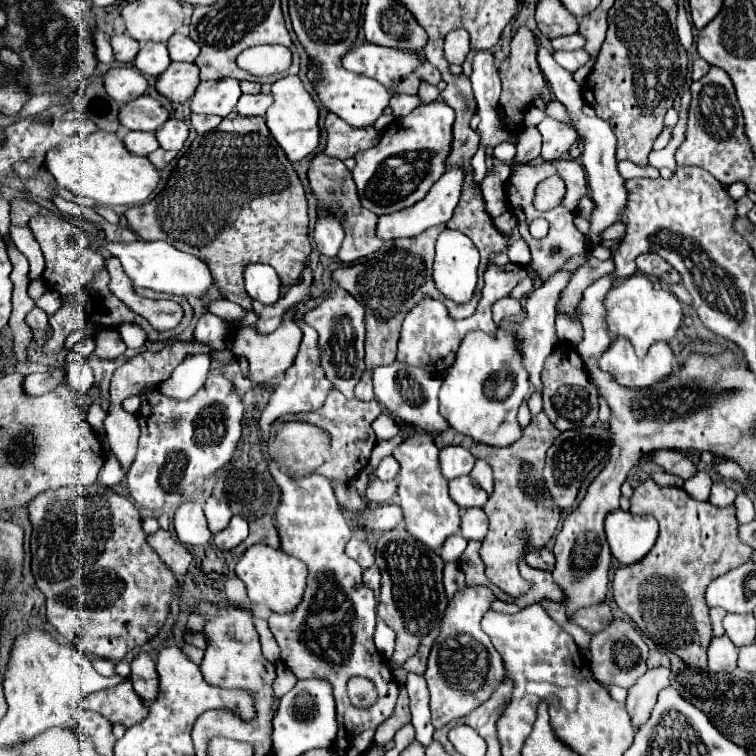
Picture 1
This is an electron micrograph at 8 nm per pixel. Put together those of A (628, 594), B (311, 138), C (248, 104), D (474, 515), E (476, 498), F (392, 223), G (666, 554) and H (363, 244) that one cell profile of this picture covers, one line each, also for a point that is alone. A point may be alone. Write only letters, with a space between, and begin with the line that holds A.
A G
B
C
D
E
F
H

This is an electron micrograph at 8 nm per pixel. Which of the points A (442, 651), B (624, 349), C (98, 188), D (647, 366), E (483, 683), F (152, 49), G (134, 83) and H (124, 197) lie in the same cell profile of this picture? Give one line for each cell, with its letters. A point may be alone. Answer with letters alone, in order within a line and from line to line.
A E
B D
C H
F
G

